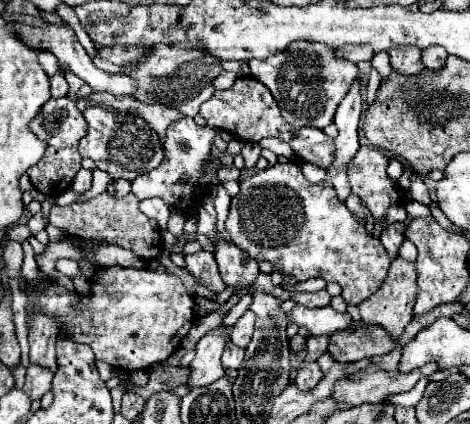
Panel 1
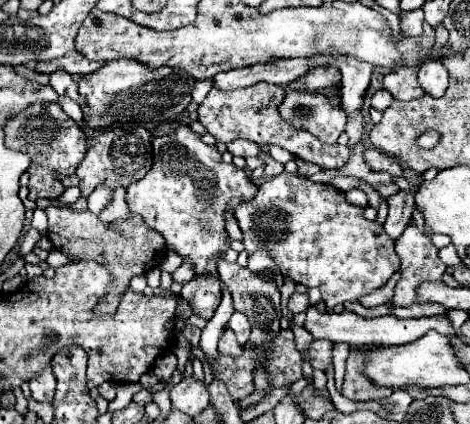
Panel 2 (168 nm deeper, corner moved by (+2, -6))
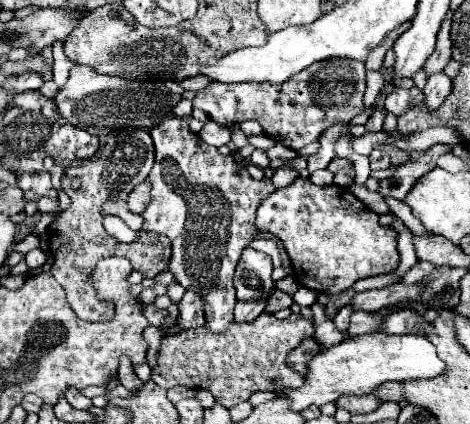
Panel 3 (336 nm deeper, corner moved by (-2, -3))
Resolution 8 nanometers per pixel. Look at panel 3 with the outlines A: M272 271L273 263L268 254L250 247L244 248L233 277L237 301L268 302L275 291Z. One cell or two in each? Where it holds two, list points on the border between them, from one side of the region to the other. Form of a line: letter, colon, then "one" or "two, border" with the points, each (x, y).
A: one

